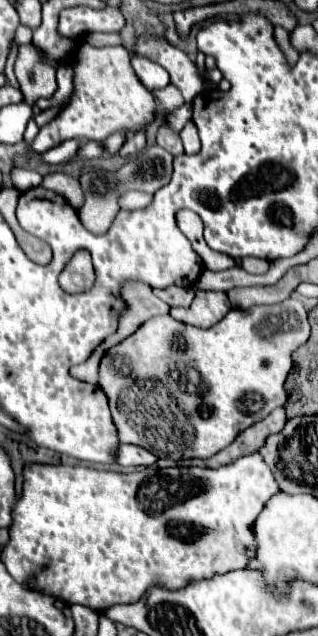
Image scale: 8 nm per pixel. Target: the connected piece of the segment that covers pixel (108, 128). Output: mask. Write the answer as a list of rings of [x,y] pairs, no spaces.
[[[81,44],[73,62],[73,94],[69,104],[55,116],[55,134],[51,132],[51,122],[39,128],[35,142],[31,144],[33,154],[41,154],[63,140],[71,138],[89,138],[89,140],[105,140],[115,132],[127,132],[127,136],[135,136],[137,132],[145,132],[151,122],[157,118],[157,100],[153,94],[141,86],[135,76],[127,48],[93,48],[89,44]]]

